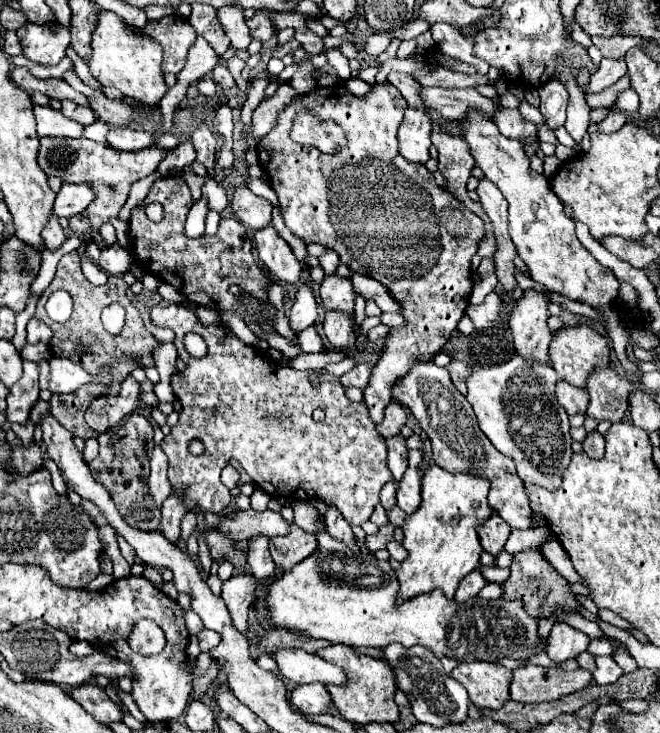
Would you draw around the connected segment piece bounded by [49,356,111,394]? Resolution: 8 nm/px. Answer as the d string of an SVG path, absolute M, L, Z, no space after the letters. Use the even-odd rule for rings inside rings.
M53 356L49 360L49 366L51 366L49 390L53 394L71 394L71 392L75 392L79 386L83 386L87 382L111 384L109 368L104 368L96 377L93 377L89 376L77 362L73 362L69 358L57 358L57 356Z

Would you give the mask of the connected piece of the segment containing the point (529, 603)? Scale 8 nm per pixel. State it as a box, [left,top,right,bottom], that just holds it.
[503,548,579,620]

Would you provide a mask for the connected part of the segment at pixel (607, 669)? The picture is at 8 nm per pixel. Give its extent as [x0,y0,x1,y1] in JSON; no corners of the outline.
[593,656,623,684]

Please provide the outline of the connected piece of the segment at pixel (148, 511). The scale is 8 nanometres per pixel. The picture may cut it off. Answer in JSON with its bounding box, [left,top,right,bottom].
[89,412,161,530]

